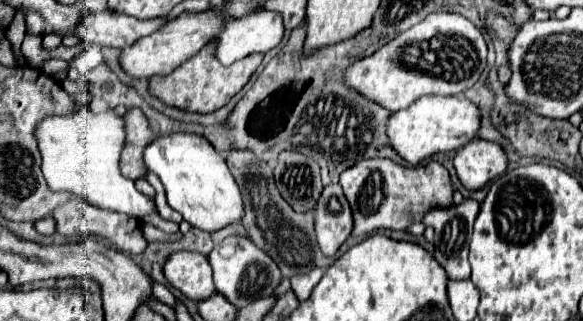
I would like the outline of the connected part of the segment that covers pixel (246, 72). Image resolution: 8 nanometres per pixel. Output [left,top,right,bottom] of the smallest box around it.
[148,43,262,113]

